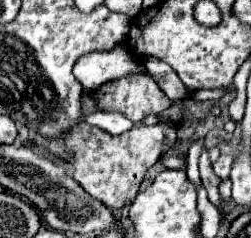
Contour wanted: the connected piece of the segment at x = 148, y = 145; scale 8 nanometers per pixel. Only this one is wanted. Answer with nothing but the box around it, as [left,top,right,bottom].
[35,120,177,212]

